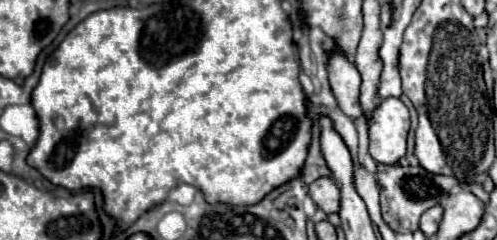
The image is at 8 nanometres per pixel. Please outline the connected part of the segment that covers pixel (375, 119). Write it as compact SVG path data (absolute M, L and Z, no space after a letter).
M388 97L376 109L368 123L370 155L384 165L394 165L406 155L406 137L410 129L410 115L406 105Z

